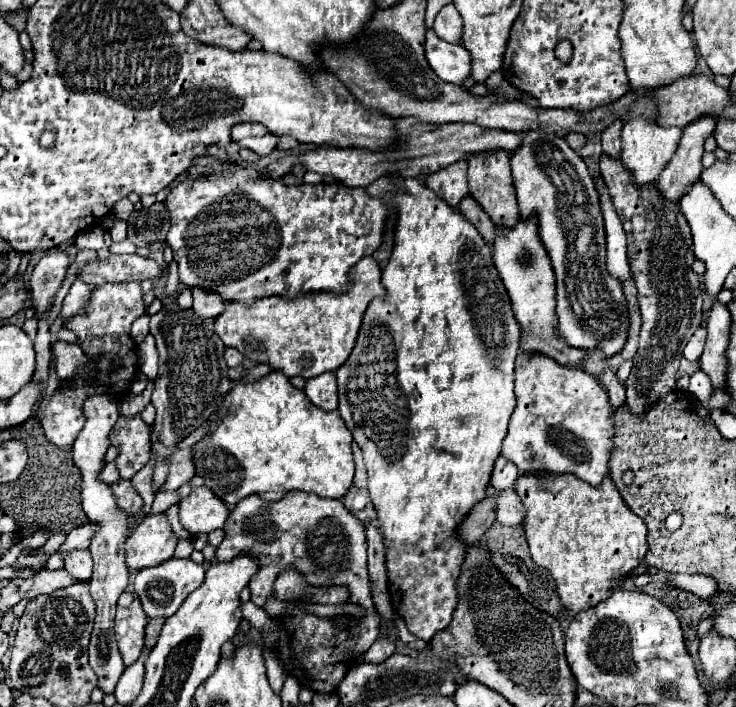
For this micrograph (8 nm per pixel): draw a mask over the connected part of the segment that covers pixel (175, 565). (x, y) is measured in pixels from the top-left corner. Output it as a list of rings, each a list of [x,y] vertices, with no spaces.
[[[170,558],[156,568],[140,570],[134,580],[134,592],[140,598],[142,610],[146,612],[148,618],[160,618],[160,616],[166,618],[172,616],[180,608],[180,604],[190,596],[190,592],[194,592],[204,582],[204,576],[206,576],[204,566],[194,564],[192,560]]]

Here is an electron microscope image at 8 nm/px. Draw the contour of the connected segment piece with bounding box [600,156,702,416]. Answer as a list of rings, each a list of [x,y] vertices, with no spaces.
[[[602,156],[600,174],[628,236],[628,264],[638,288],[642,332],[640,348],[634,356],[630,378],[626,380],[626,404],[644,416],[656,400],[676,388],[676,372],[684,346],[700,326],[702,286],[690,268],[694,262],[692,234],[680,206],[664,200],[654,184],[638,186],[620,160]]]

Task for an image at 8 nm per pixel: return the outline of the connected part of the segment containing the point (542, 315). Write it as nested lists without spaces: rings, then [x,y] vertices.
[[[520,220],[510,230],[496,230],[494,242],[494,264],[498,274],[508,290],[514,316],[522,326],[520,346],[522,350],[540,350],[542,354],[558,360],[558,364],[566,364],[568,368],[584,370],[584,350],[568,348],[564,340],[556,332],[556,296],[554,296],[554,270],[550,266],[550,258],[540,242],[536,220]]]

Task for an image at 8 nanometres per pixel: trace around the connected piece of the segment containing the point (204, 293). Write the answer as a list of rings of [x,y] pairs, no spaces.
[[[192,288],[192,294],[194,294],[192,310],[200,318],[214,320],[216,316],[220,316],[220,310],[224,310],[224,300],[222,300],[220,294],[208,292],[208,290],[202,290],[202,288]]]

